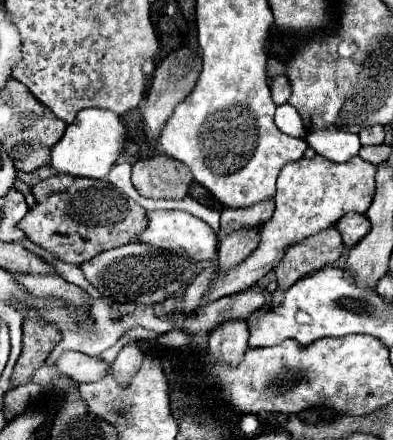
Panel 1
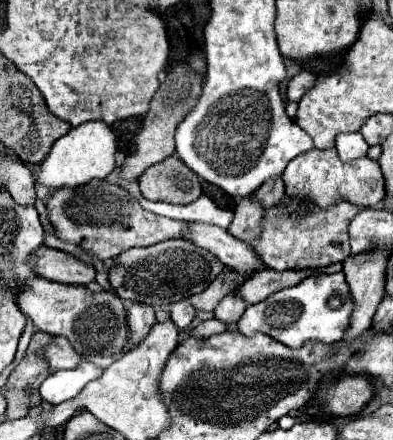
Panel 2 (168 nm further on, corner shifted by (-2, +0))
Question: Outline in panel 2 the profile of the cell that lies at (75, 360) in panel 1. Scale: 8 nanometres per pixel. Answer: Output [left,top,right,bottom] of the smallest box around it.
[44,337,84,369]

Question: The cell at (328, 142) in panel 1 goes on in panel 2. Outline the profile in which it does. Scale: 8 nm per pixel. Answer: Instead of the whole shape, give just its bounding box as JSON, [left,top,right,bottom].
[336,133,368,161]

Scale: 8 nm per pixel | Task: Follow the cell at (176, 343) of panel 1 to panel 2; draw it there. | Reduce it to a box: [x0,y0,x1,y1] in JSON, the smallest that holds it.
[190,319,226,339]

